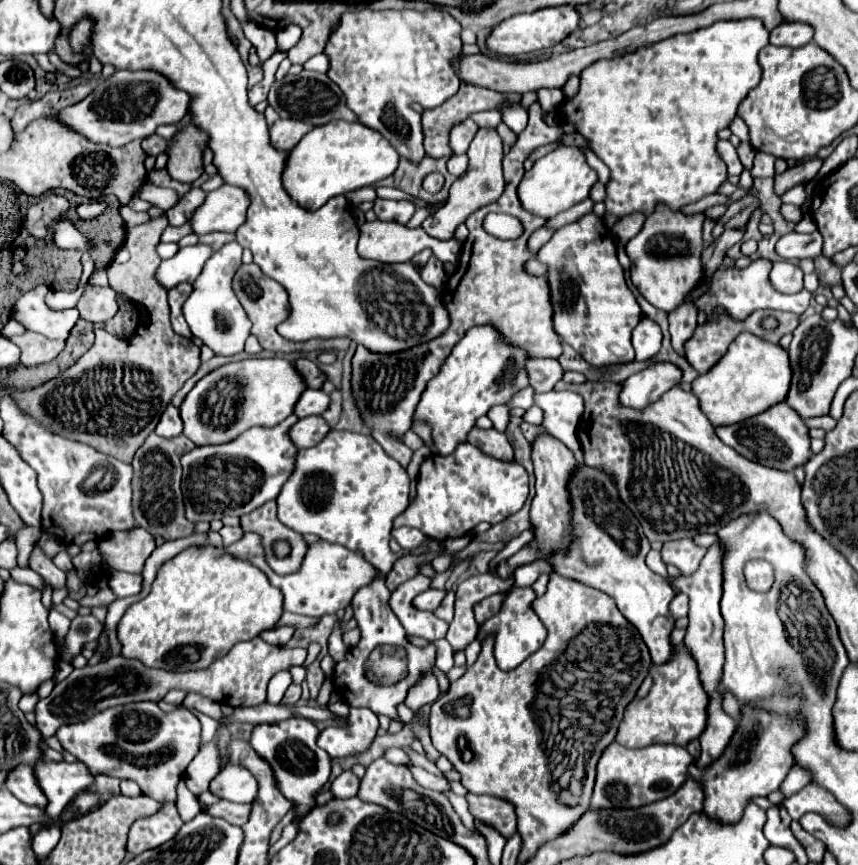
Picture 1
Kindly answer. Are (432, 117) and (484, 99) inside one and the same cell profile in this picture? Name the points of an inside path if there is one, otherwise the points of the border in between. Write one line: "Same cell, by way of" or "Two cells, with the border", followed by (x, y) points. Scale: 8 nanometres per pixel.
Same cell, by way of (467, 106)

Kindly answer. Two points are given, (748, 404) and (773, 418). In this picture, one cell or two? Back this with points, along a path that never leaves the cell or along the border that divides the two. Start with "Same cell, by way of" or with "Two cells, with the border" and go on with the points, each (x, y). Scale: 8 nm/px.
Two cells, with the border (716, 429), (744, 422), (753, 416), (761, 414), (761, 412), (767, 411), (767, 408), (786, 401)

